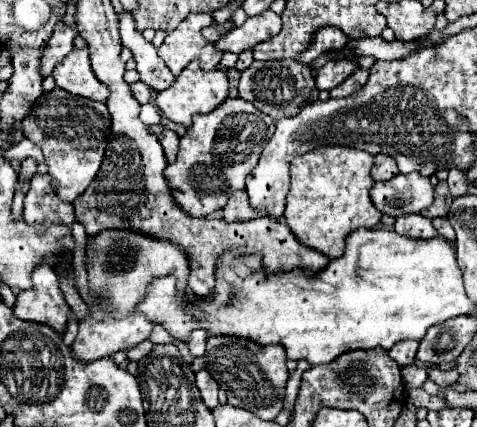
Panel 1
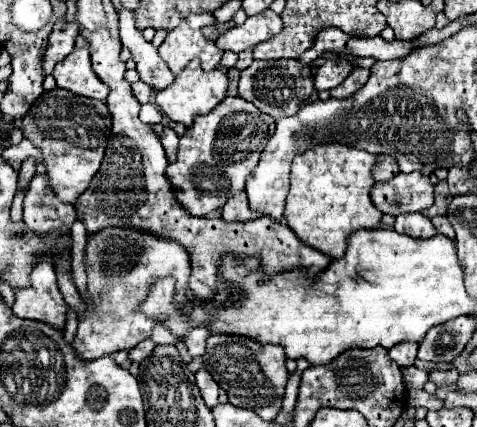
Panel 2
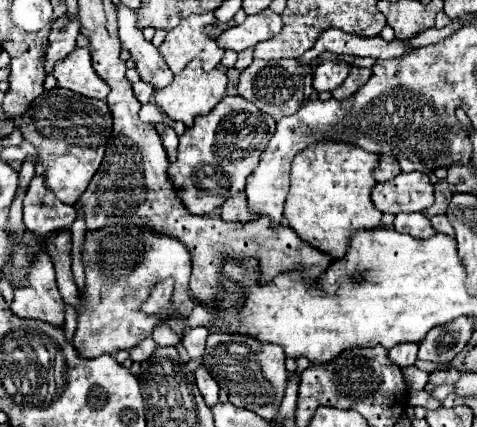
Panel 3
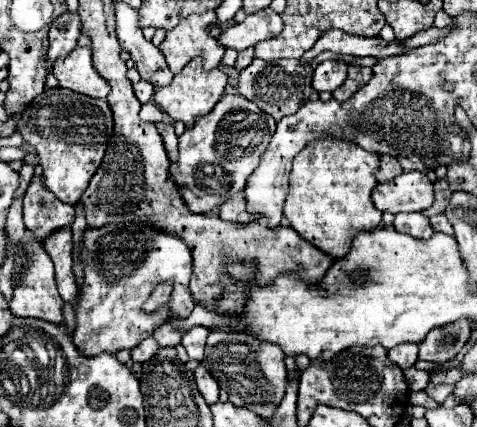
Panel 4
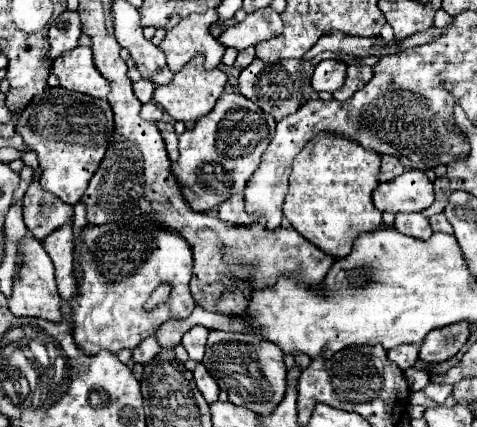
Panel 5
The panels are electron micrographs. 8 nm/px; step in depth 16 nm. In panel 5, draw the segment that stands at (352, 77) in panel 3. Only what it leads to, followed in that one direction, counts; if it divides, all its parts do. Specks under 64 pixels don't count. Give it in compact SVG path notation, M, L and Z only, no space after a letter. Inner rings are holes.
M350 64L348 70L346 70L346 80L344 80L344 86L334 92L334 98L340 100L340 102L346 102L354 96L354 92L358 92L364 84L368 84L372 80L374 72L370 66L366 64Z

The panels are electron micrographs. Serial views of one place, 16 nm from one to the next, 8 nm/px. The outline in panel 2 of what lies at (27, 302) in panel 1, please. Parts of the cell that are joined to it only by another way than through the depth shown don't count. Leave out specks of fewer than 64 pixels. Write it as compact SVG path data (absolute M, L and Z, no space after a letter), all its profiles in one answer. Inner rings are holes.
M40 256L30 272L30 286L20 288L14 294L14 304L10 306L18 318L30 318L48 322L54 328L64 328L66 322L66 302L56 284L54 266L48 256Z

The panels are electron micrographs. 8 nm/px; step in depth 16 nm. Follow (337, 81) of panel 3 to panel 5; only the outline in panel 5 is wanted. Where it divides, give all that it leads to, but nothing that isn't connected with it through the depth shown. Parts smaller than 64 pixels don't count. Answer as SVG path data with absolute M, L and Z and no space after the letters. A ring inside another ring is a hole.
M322 60L314 70L312 88L316 92L322 92L322 90L336 92L344 84L344 76L346 76L346 64L344 62Z

